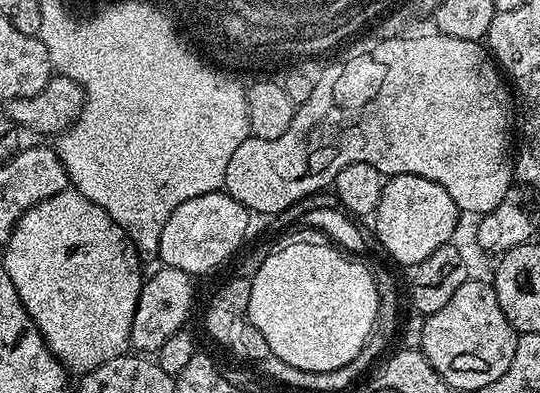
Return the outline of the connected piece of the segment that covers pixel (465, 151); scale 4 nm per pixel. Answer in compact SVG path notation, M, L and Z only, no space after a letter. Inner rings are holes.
M438 33L430 34L419 35L416 39L403 39L403 37L387 39L383 43L374 44L366 51L352 53L353 55L341 60L340 63L329 64L320 75L317 75L313 93L309 93L309 99L296 106L293 121L289 121L289 129L285 129L285 133L281 133L281 137L276 139L252 138L250 142L242 143L233 153L233 157L229 157L229 169L225 169L225 181L223 182L227 194L232 195L240 205L246 207L248 212L255 214L256 211L259 215L273 217L305 197L320 194L324 190L322 187L330 188L334 184L337 173L341 169L345 169L345 165L364 163L373 165L373 169L377 169L385 177L416 175L441 185L441 189L445 189L449 193L449 197L453 197L460 212L471 217L482 217L504 203L510 196L507 194L510 193L511 183L513 184L515 179L513 147L511 151L511 126L514 123L516 126L517 119L516 116L515 119L511 116L512 92L509 90L500 68L493 62L492 56L485 50L482 42L474 39L458 39Z

